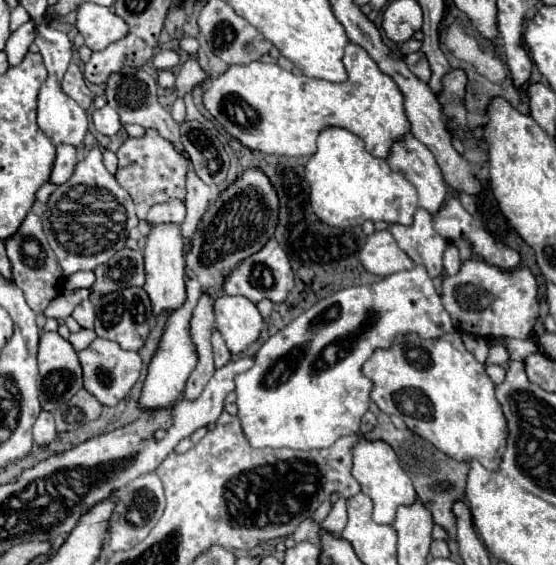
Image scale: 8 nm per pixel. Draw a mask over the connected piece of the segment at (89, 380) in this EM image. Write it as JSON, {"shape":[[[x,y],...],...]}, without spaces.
{"shape":[[[97,337],[85,351],[79,353],[79,361],[83,367],[83,385],[85,389],[97,397],[99,403],[107,407],[115,407],[137,383],[141,375],[141,357],[135,351],[125,351],[115,341],[107,341]]]}

